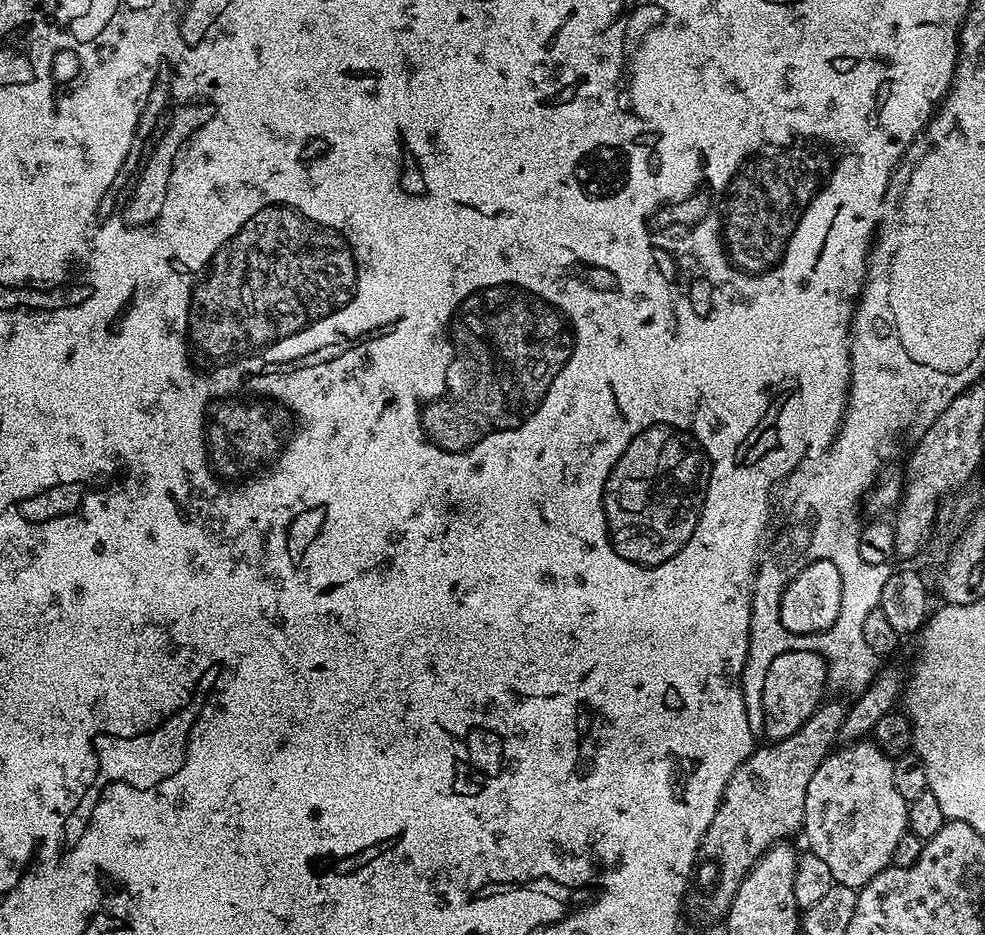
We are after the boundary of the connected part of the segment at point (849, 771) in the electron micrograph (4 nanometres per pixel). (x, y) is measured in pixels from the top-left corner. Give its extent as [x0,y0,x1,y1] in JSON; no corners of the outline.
[802,738,909,890]

